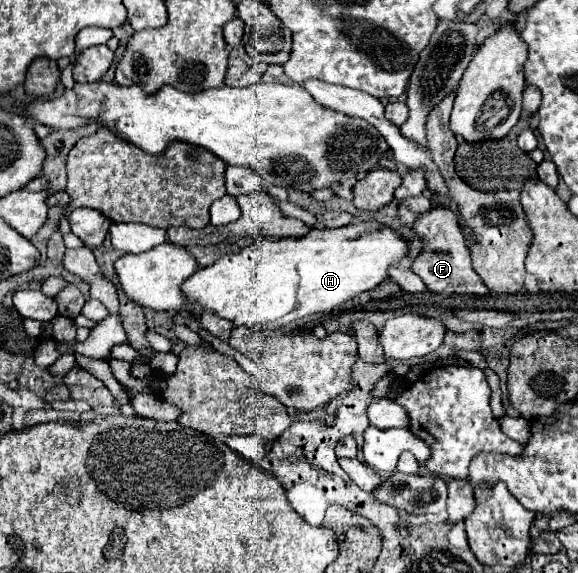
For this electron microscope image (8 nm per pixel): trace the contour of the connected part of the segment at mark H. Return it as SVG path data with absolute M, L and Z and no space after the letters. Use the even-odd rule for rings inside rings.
M352 222L342 228L314 226L304 236L292 236L284 240L256 240L252 246L246 246L236 254L222 256L212 266L200 268L194 276L190 276L184 282L184 294L188 298L190 312L196 308L212 310L236 326L248 326L256 332L266 332L292 324L298 318L330 314L336 306L374 290L388 278L390 266L406 258L408 252L410 242L404 240L394 228L388 228L380 222Z

